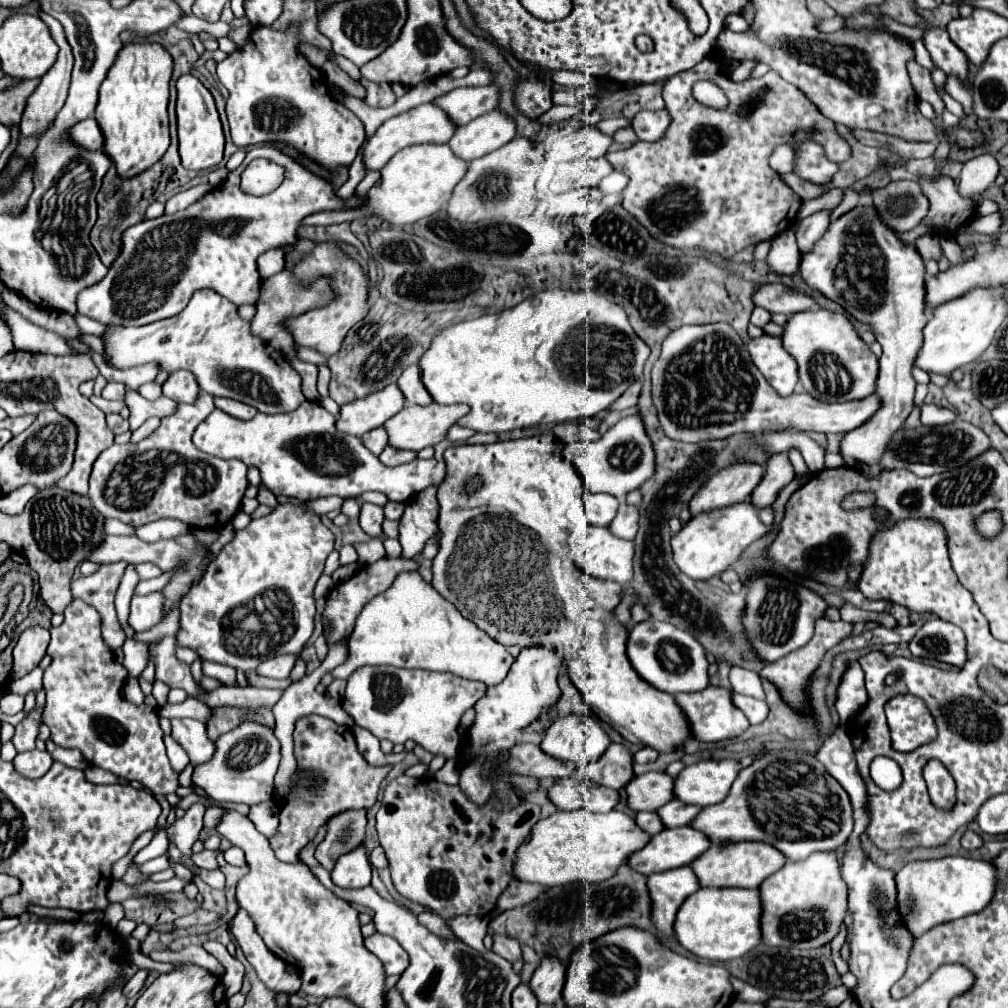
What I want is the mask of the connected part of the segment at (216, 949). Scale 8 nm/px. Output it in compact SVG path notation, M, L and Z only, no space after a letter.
M207 940L207 942L203 942L203 948L205 948L209 954L213 954L213 956L225 966L226 974L222 977L222 982L225 986L225 995L227 998L240 992L245 975L243 964L237 962L237 960L227 952L227 948L225 948L223 944L219 944L219 942Z

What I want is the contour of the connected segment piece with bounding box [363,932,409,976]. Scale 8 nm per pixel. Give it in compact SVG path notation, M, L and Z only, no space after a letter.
M375 932L373 936L365 938L363 942L365 942L365 948L381 960L387 976L401 976L405 972L405 968L409 966L409 956L405 954L405 950L399 946L399 942L395 938Z

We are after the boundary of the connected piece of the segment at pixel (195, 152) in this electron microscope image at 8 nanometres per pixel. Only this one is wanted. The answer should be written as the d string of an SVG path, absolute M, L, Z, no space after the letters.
M184 74L177 80L177 124L179 124L179 154L187 170L207 170L221 162L225 148L221 120L215 110L211 94L192 74Z

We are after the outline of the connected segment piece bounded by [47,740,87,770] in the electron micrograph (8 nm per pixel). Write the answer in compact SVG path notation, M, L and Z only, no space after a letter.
M47 740L47 752L49 752L55 760L63 762L63 764L69 766L69 768L85 770L85 766L87 766L87 762L85 762L85 758L81 756L79 750L65 750L65 748L57 746L53 740Z

